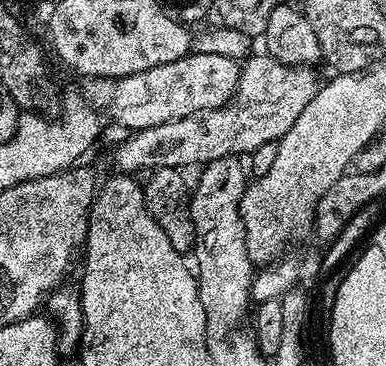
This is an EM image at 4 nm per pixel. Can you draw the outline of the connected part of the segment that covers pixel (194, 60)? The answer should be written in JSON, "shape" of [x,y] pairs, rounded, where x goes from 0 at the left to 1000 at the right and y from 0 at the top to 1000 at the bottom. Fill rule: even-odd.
{"shape":[[[497,139],[459,169],[427,169],[342,208],[238,216],[228,227],[236,232],[225,240],[225,262],[249,298],[264,301],[280,320],[288,314],[313,347],[358,355],[417,344],[417,333],[448,333],[448,322],[575,295],[609,260],[622,194],[617,164],[596,164],[573,148]]]}

